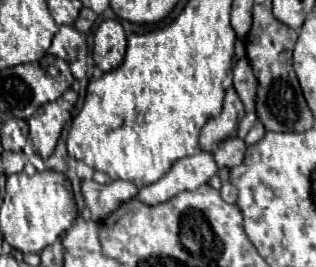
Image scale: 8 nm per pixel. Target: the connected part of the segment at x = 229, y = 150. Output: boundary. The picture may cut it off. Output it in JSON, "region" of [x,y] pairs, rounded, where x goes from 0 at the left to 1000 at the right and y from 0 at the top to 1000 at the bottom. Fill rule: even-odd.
{"region":[[[725,513],[718,528],[706,528],[706,543],[693,543],[693,558],[674,573],[680,603],[693,625],[744,625],[769,603],[769,581],[775,581],[775,528],[756,521],[756,513]]]}

